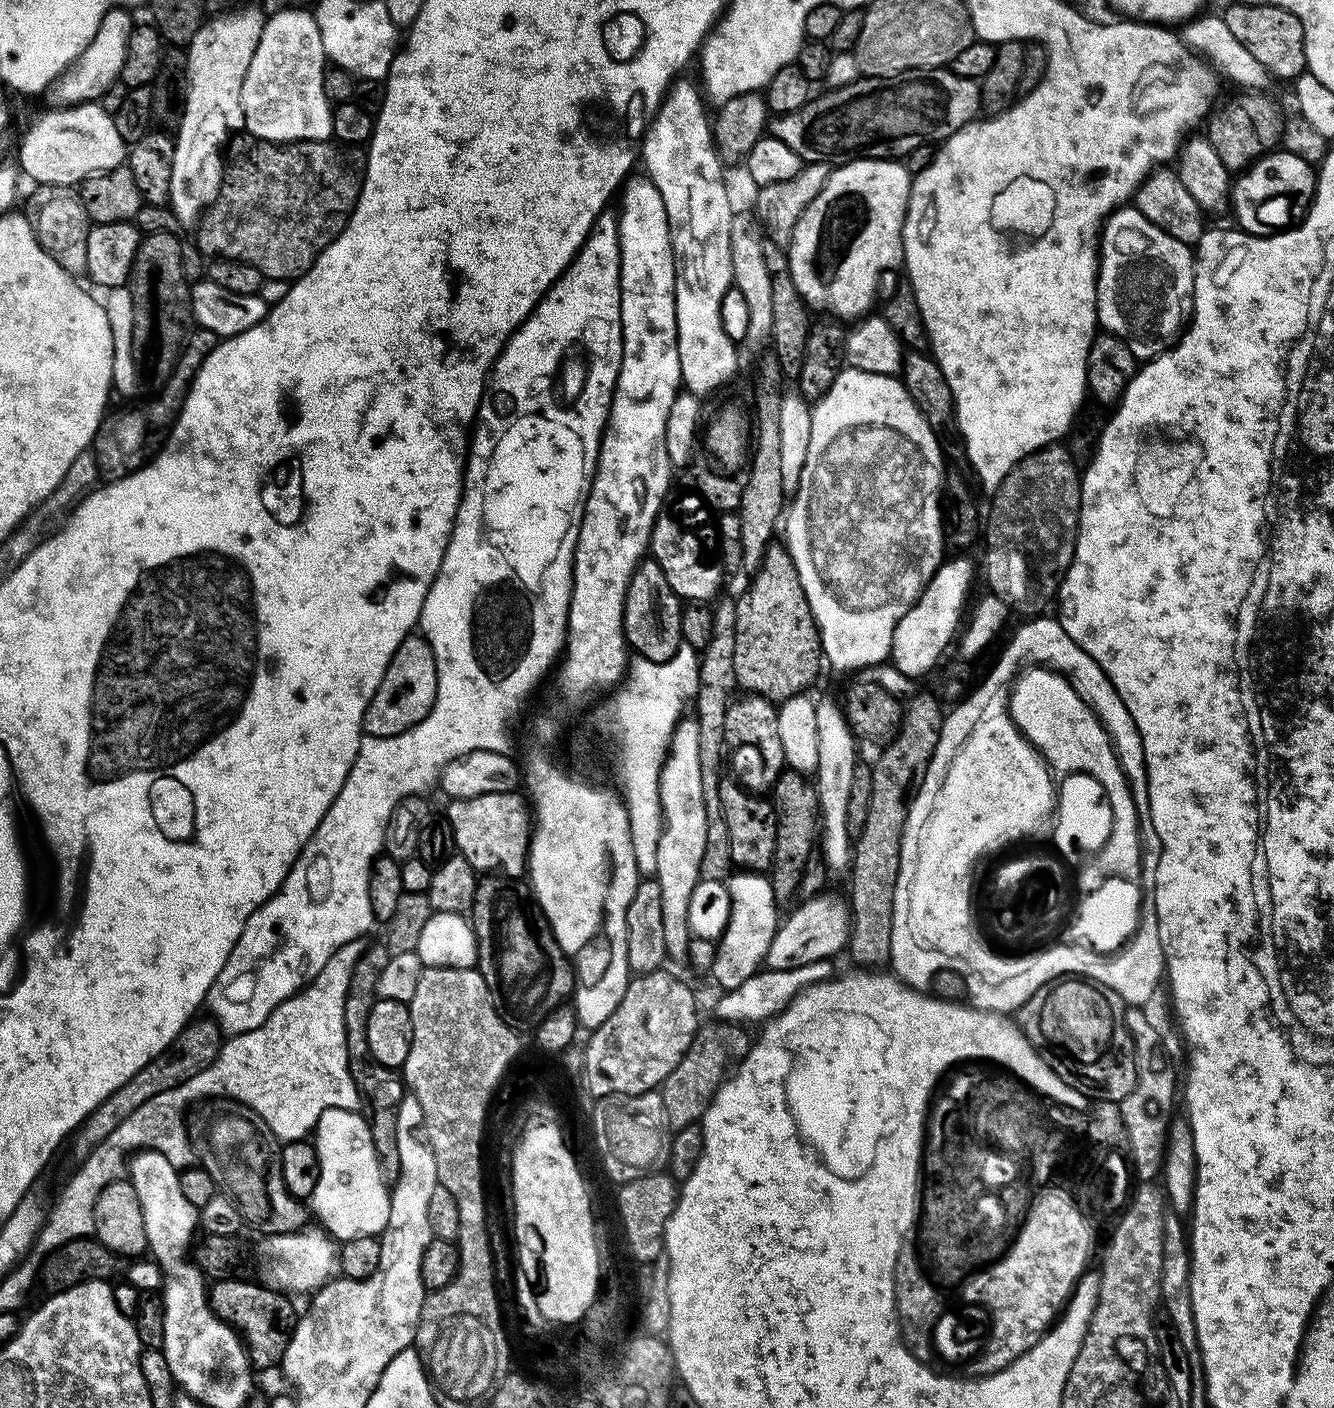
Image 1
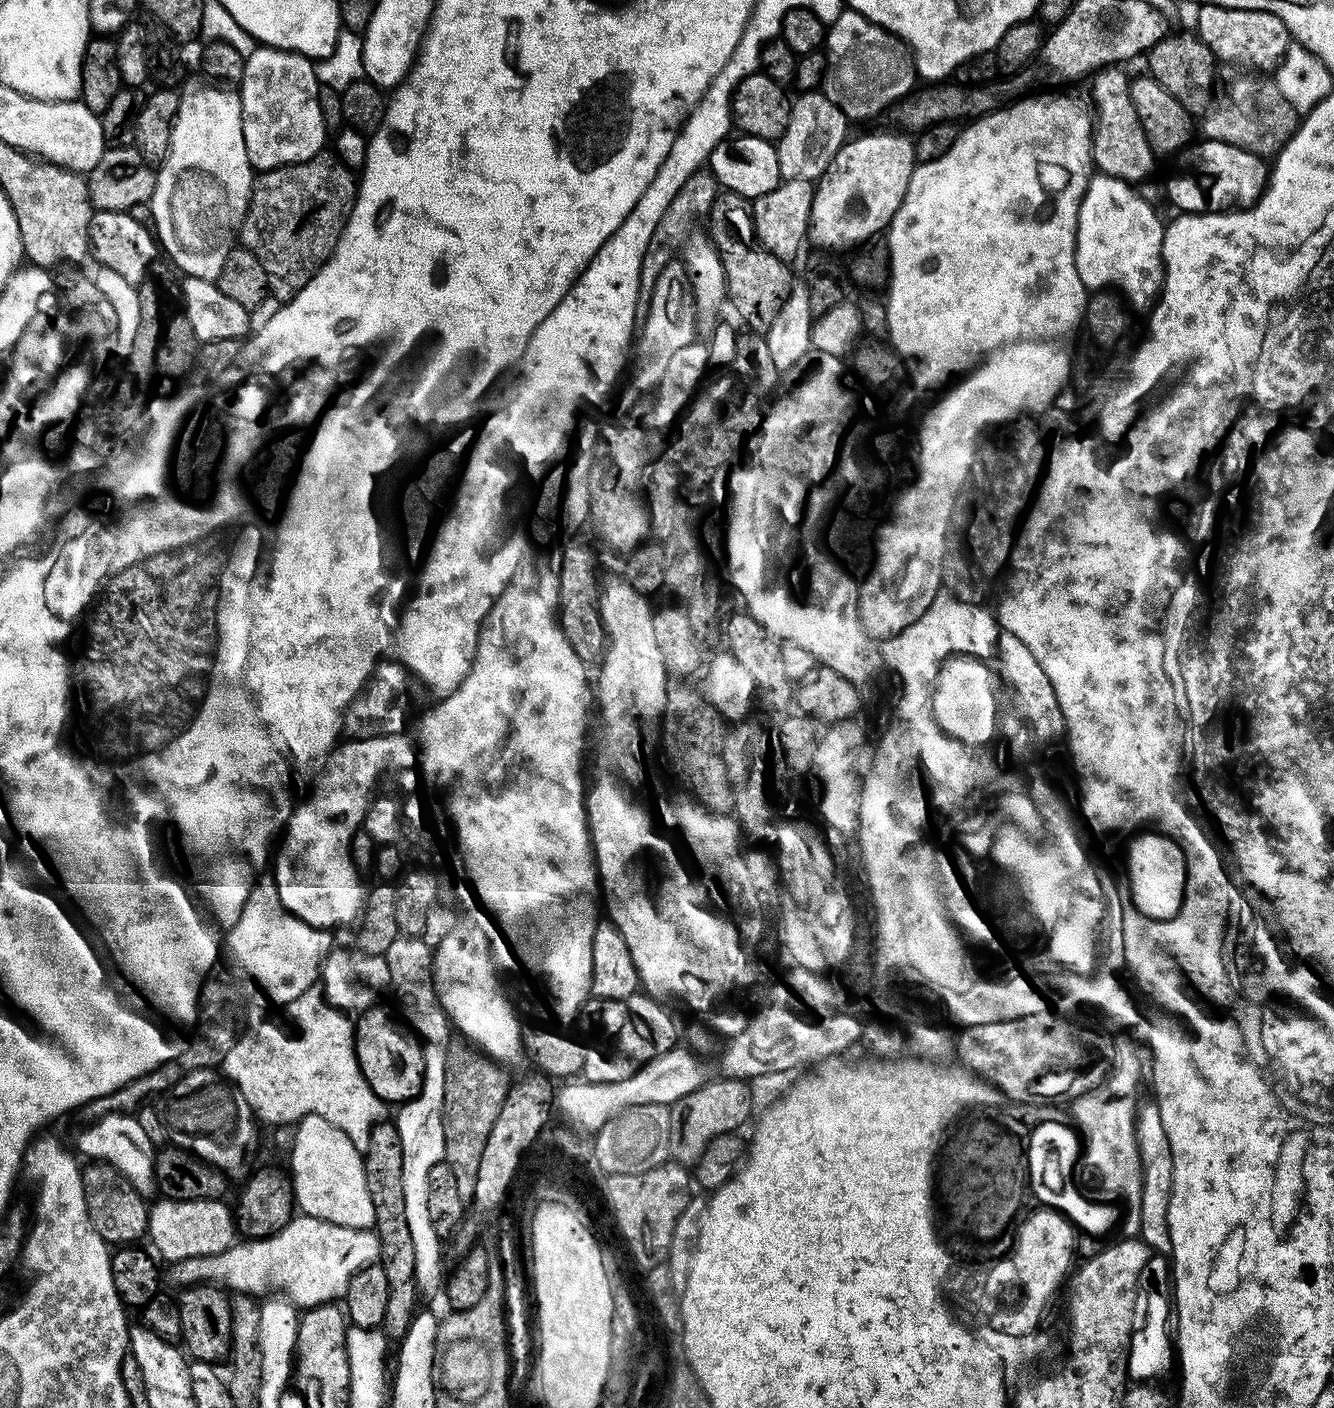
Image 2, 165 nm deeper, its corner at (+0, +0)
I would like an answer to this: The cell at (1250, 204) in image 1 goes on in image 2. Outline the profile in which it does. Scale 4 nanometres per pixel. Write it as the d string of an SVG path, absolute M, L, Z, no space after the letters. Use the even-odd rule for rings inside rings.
M1207 138L1201 141L1201 144L1193 143L1183 153L1184 165L1180 173L1169 178L1169 202L1177 204L1184 214L1230 212L1252 207L1264 193L1270 175L1269 165L1261 157L1238 146Z

